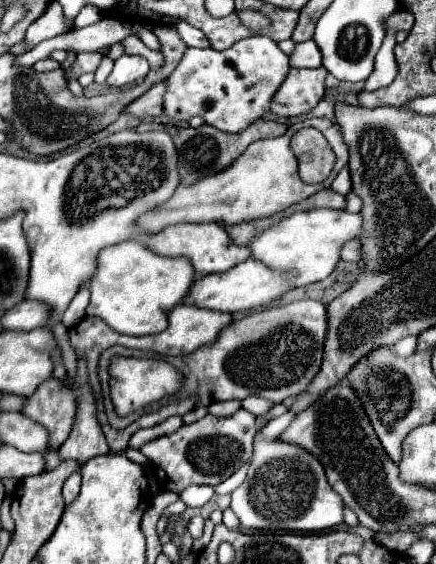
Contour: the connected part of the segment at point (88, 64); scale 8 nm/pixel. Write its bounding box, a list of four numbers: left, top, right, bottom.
[64,52,104,80]

